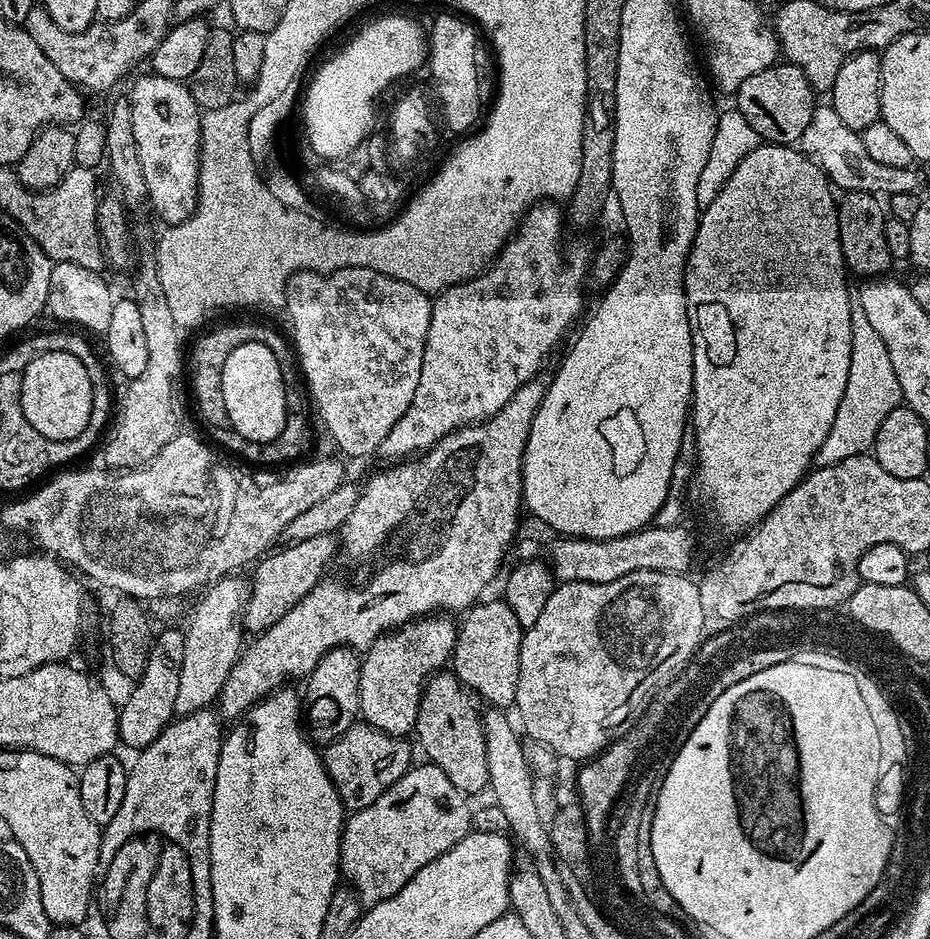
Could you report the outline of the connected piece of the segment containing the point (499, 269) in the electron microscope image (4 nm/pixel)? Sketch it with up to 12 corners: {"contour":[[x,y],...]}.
{"contour":[[555,203],[432,300],[400,462],[494,415],[584,308]]}

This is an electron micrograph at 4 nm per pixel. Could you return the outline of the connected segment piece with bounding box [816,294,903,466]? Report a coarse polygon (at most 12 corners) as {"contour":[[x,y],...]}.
{"contour":[[856,294],[850,372],[822,466],[863,455],[903,401]]}

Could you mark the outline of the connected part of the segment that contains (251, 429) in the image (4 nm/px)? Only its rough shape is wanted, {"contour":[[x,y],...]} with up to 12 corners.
{"contour":[[269,347],[232,350],[228,423],[252,446],[282,434],[290,392]]}

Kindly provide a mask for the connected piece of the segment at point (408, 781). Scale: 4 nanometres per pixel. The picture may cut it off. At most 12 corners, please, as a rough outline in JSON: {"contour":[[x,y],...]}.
{"contour":[[436,764],[351,813],[340,871],[361,905],[398,894],[473,827]]}

